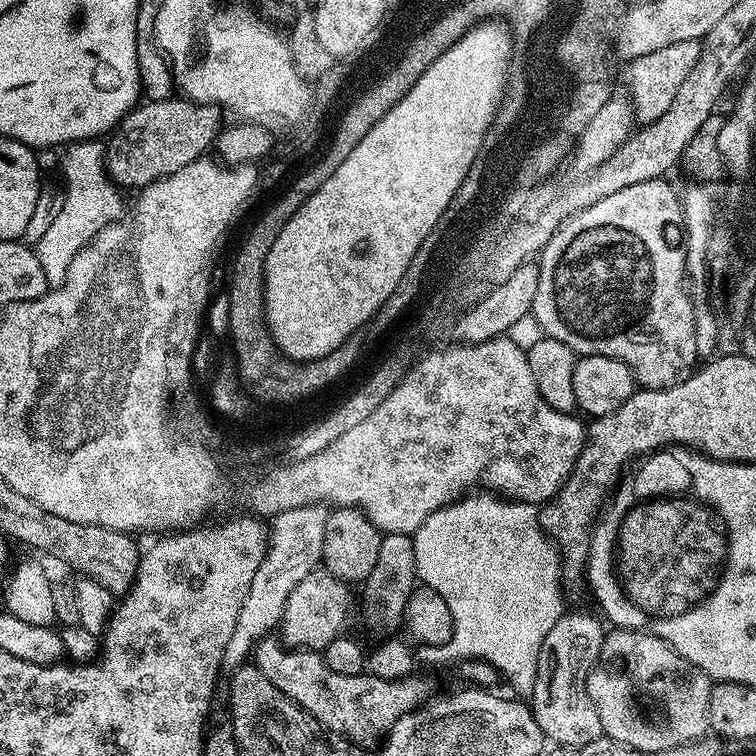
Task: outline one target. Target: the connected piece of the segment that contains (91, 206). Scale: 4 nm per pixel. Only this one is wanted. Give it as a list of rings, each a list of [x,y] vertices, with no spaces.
[[[96,138],[73,141],[63,152],[62,174],[64,193],[58,210],[45,235],[34,246],[38,262],[46,276],[49,287],[64,284],[70,262],[108,224],[123,219],[126,204],[122,202],[121,191],[115,186],[107,172],[107,147]]]

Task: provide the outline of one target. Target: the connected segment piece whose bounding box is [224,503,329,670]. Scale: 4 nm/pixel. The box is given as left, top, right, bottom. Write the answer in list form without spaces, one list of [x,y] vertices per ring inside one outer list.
[[[323,503],[307,504],[301,508],[291,508],[280,512],[270,520],[270,539],[268,553],[262,558],[262,566],[258,566],[258,574],[254,574],[254,582],[250,584],[250,594],[246,594],[246,602],[242,602],[242,611],[238,613],[238,622],[234,626],[234,634],[230,634],[230,642],[226,642],[224,651],[224,668],[235,670],[253,655],[256,642],[265,636],[275,633],[286,610],[286,598],[294,591],[294,586],[306,578],[306,574],[317,571],[323,554],[323,539],[326,533],[326,520],[329,509]]]

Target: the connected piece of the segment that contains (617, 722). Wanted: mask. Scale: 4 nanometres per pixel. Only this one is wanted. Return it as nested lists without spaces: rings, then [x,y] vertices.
[[[612,630],[605,635],[596,666],[588,675],[588,693],[602,718],[604,736],[638,751],[664,751],[702,739],[709,731],[708,707],[713,681],[651,632]]]

